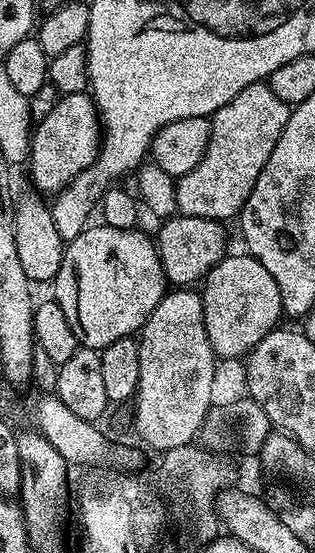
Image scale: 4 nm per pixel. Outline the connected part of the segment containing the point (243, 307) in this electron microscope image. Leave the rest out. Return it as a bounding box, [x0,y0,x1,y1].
[202,253,282,360]

